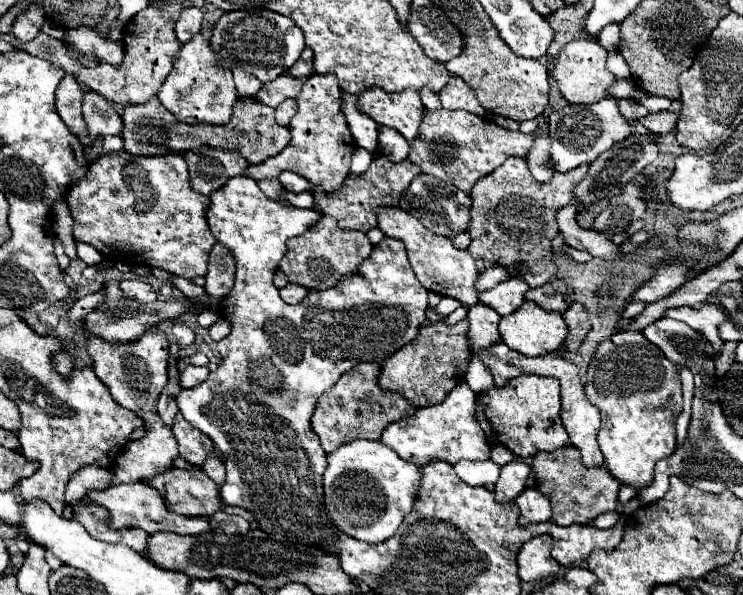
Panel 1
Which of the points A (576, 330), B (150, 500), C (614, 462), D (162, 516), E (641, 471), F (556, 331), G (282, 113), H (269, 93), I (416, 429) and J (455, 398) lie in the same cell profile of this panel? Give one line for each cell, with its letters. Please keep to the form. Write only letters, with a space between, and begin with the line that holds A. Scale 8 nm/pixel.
A
B D
C E
F
G
H
I J

